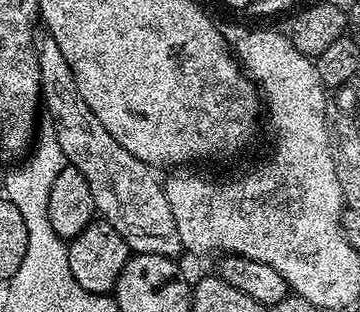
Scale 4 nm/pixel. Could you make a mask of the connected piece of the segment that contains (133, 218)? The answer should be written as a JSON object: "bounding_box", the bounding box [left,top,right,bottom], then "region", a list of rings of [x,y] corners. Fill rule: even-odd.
{"bounding_box":[32,26,183,258],"region":[[[38,26],[32,36],[35,56],[38,58],[40,91],[43,105],[48,106],[48,118],[55,126],[55,137],[58,138],[58,146],[66,154],[71,167],[83,174],[90,185],[90,192],[94,197],[94,204],[101,219],[107,221],[114,230],[118,231],[126,242],[131,253],[150,253],[159,256],[176,258],[183,253],[183,244],[178,235],[178,226],[175,225],[174,214],[171,213],[170,202],[166,199],[163,183],[151,165],[141,162],[128,150],[123,149],[110,132],[102,126],[102,122],[95,118],[93,111],[86,106],[82,94],[78,91],[78,84],[74,79],[74,72],[70,70],[70,64],[62,55],[58,42],[50,34],[48,28]]]}

